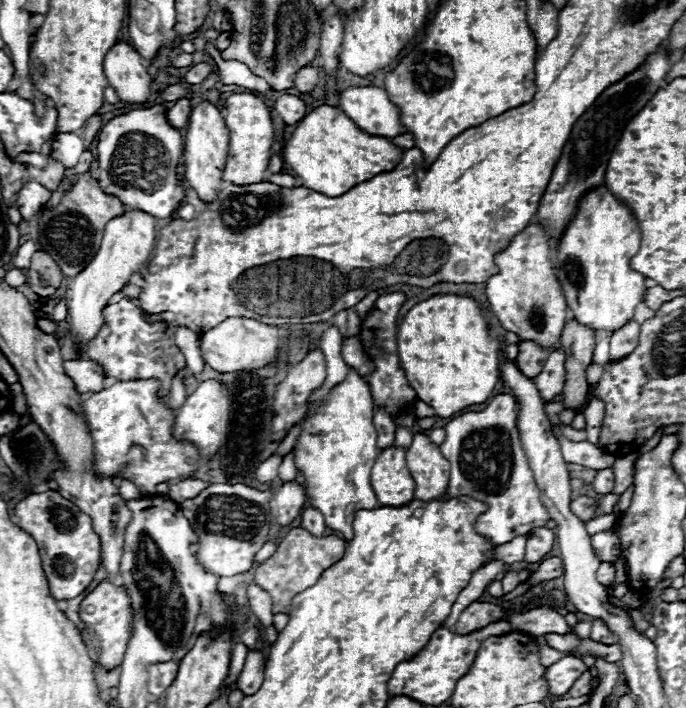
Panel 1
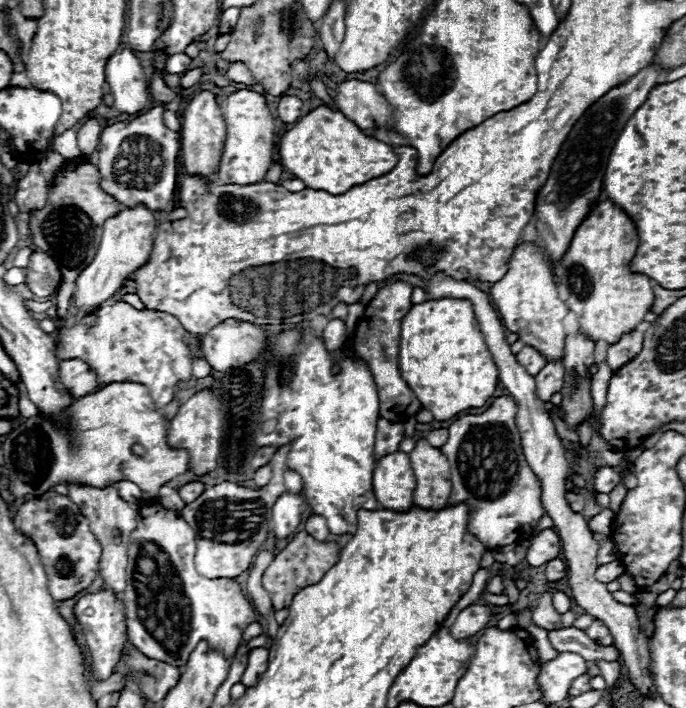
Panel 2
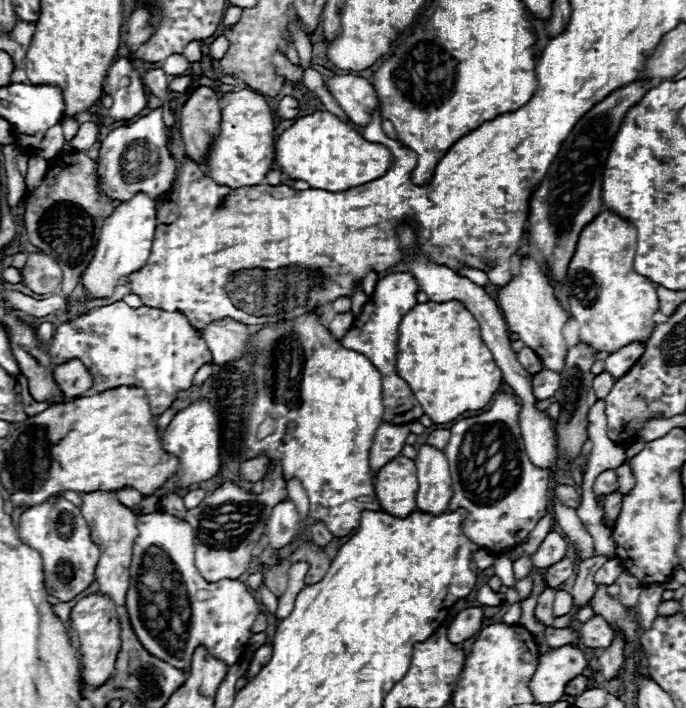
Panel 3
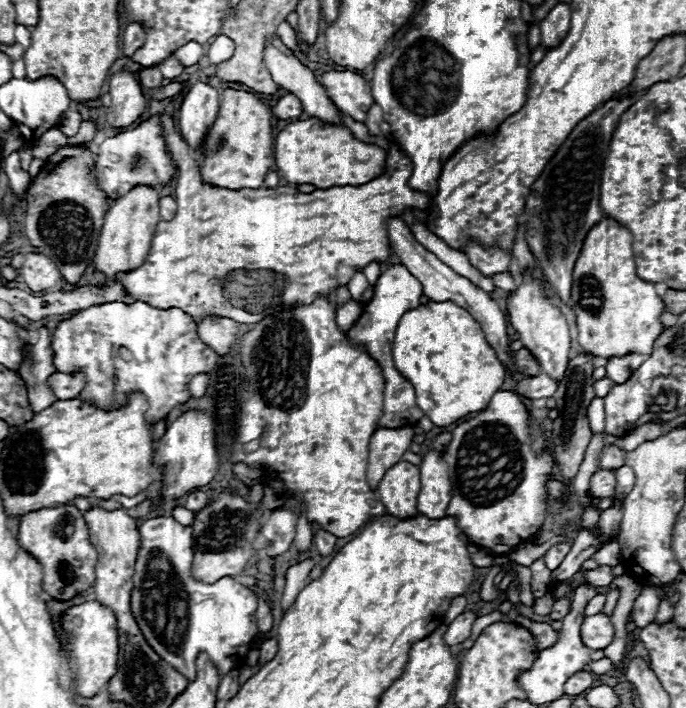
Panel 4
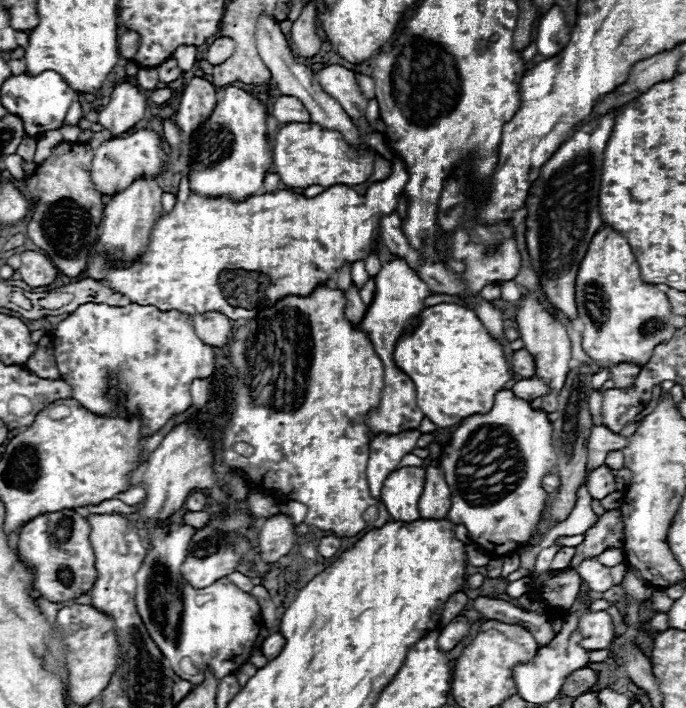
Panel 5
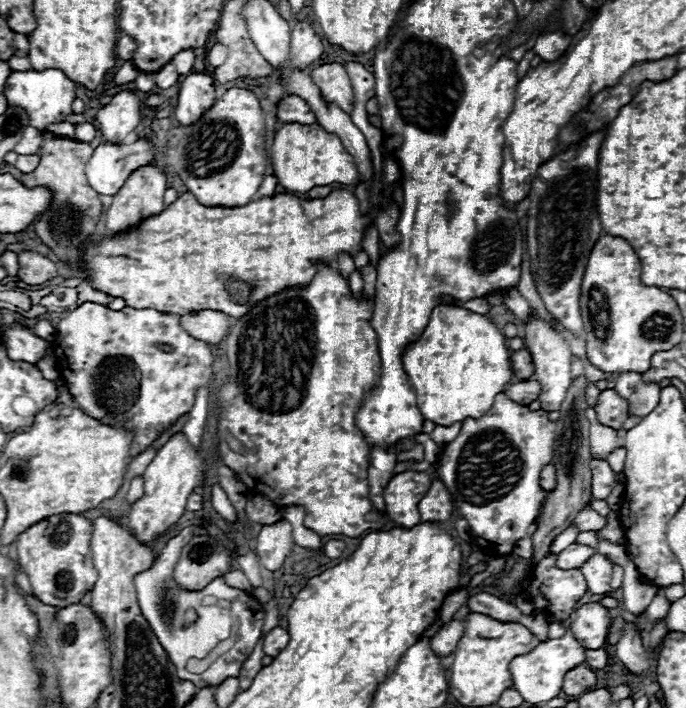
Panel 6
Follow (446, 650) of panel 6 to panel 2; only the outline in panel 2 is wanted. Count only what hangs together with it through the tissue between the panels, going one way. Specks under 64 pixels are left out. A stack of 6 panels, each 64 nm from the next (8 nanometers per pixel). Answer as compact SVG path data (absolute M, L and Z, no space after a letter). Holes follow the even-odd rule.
M472 604L468 608L464 608L456 622L452 624L450 628L450 634L456 638L456 640L462 640L462 638L470 638L474 634L478 634L490 620L490 608L486 604Z

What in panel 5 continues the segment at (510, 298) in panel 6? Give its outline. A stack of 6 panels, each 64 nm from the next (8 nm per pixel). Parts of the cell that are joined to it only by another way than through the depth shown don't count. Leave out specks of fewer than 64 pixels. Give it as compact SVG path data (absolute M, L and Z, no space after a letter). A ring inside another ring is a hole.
M512 280L510 282L500 282L500 288L502 288L502 298L510 304L518 304L520 298L522 298L522 288L518 284L514 284Z

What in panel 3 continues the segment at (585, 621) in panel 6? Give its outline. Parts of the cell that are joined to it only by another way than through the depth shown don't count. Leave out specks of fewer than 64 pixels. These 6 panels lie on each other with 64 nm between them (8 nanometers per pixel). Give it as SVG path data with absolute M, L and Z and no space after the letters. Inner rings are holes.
M594 616L586 620L580 626L580 634L582 634L582 642L590 648L608 648L614 638L612 626L602 616Z

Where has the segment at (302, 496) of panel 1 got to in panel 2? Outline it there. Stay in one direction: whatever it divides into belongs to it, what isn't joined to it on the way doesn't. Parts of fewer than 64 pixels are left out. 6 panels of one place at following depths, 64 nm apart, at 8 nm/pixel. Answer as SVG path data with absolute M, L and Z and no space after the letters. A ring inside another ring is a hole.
M290 492L282 494L272 508L272 534L276 540L286 540L298 532L302 520L304 498Z

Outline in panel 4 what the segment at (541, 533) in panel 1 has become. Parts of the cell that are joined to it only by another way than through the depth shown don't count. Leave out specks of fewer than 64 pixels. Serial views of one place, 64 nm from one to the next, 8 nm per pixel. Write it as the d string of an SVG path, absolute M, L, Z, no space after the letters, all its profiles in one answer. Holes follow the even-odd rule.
M558 544L558 546L554 546L554 548L550 548L548 552L546 552L546 566L550 568L550 570L554 570L554 568L558 568L558 564L562 564L562 560L566 558L566 554L570 552L570 546L568 544Z

